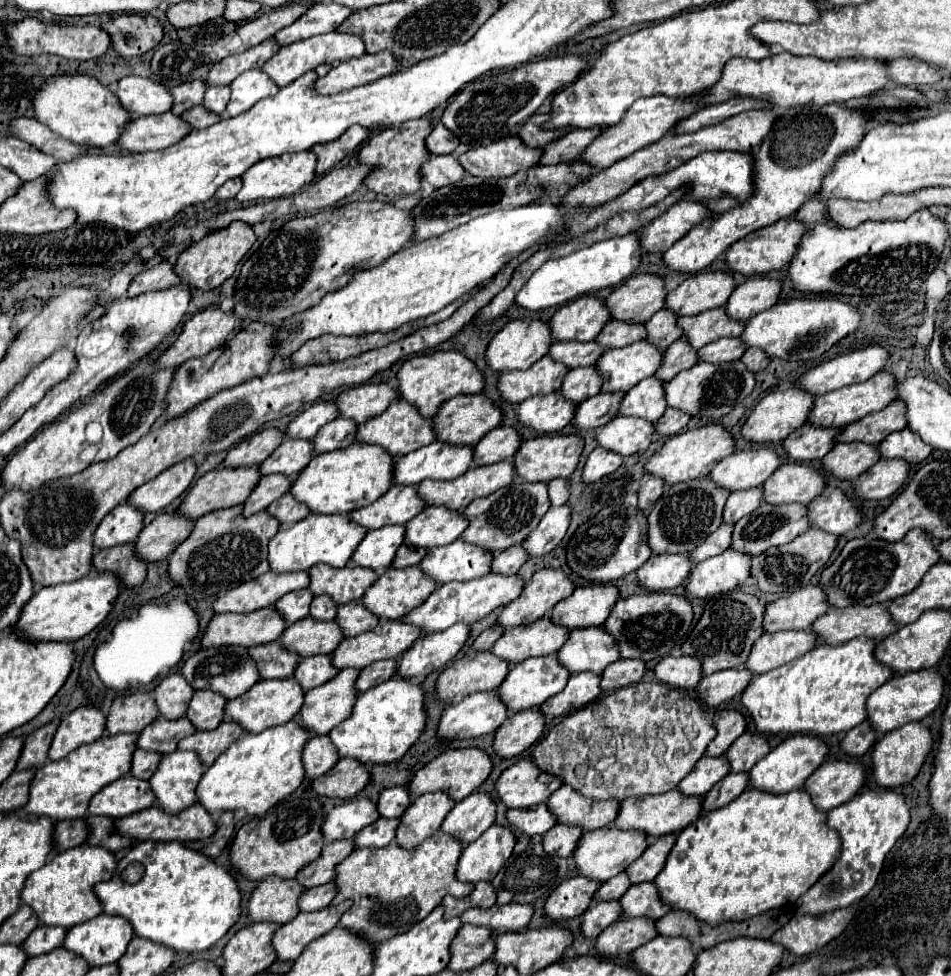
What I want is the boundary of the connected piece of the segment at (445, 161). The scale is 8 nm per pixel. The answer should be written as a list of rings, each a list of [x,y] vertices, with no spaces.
[[[432,155],[420,169],[422,181],[432,187],[444,187],[456,183],[464,177],[462,165],[456,161],[454,155]]]

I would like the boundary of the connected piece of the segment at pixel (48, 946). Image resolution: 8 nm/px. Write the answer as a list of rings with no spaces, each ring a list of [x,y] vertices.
[[[40,925],[32,931],[32,935],[24,941],[24,949],[28,955],[44,955],[52,949],[58,949],[62,945],[62,937],[66,937],[68,929],[58,929],[58,927],[48,927]]]

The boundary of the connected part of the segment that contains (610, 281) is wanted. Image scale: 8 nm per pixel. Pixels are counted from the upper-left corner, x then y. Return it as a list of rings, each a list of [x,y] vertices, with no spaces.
[[[630,233],[626,237],[614,237],[614,239],[594,243],[590,247],[578,249],[566,257],[550,259],[526,281],[526,285],[518,291],[514,303],[528,311],[542,311],[548,307],[564,305],[580,295],[600,291],[606,287],[614,287],[622,279],[632,275],[632,271],[640,263],[640,255],[642,255],[640,241],[634,233]]]

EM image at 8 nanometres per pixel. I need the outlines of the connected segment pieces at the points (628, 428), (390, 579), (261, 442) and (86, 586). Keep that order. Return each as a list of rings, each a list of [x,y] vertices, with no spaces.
[[[614,417],[596,433],[600,447],[620,455],[642,453],[650,447],[654,437],[654,423],[638,417]]]
[[[406,567],[406,569],[386,569],[386,573],[366,591],[364,605],[382,619],[398,619],[404,613],[410,613],[414,605],[422,605],[422,601],[436,589],[434,581],[422,573],[422,569]]]
[[[262,429],[250,437],[246,437],[244,441],[240,441],[236,447],[232,447],[228,451],[228,457],[224,461],[226,467],[250,467],[250,465],[258,465],[264,461],[264,457],[270,453],[284,441],[286,433],[282,429]]]
[[[110,571],[90,573],[88,577],[72,583],[42,587],[24,605],[22,617],[16,621],[14,627],[30,641],[78,641],[110,615],[120,593],[122,581],[116,577],[116,573]]]

